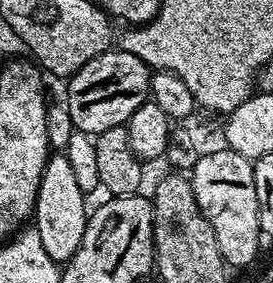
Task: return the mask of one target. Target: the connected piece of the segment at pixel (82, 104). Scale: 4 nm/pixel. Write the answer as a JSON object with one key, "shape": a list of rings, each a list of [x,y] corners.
{"shape":[[[112,47],[89,59],[66,82],[67,117],[80,133],[98,135],[109,131],[109,127],[127,125],[130,117],[152,96],[152,70],[137,55]]]}

